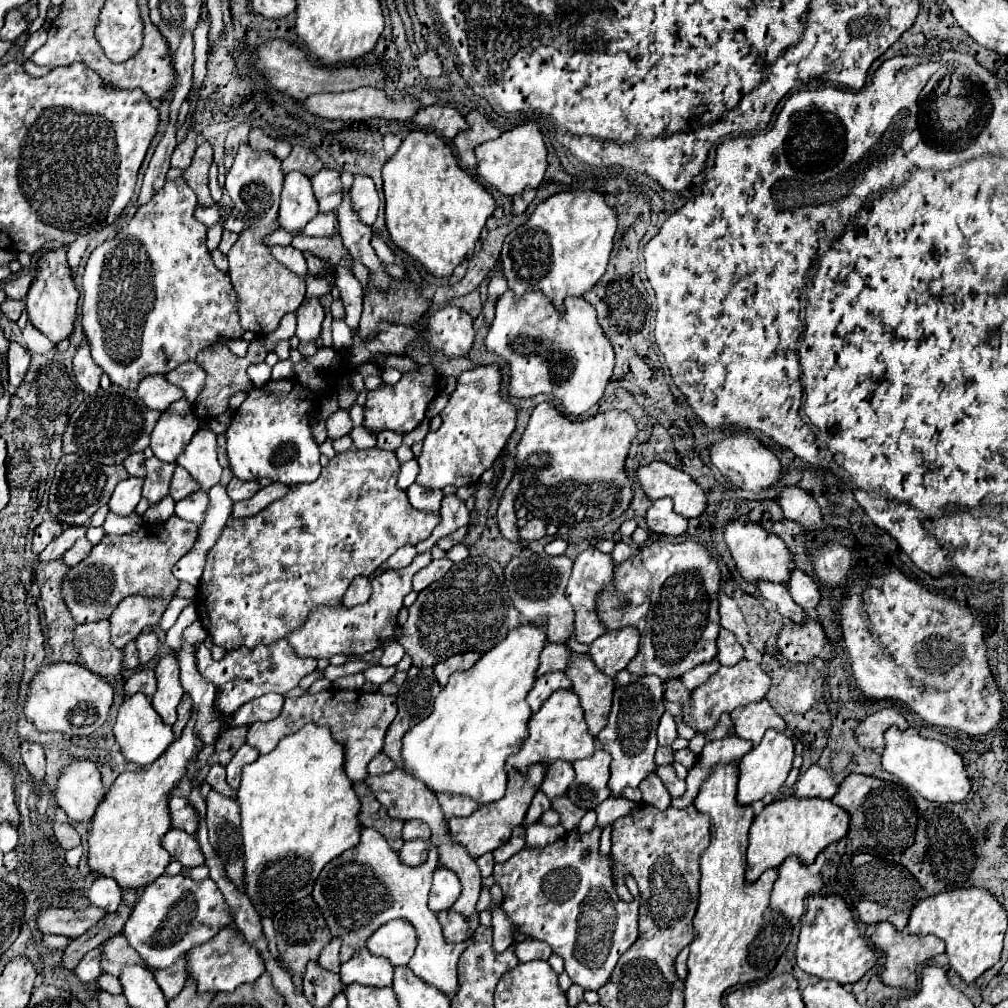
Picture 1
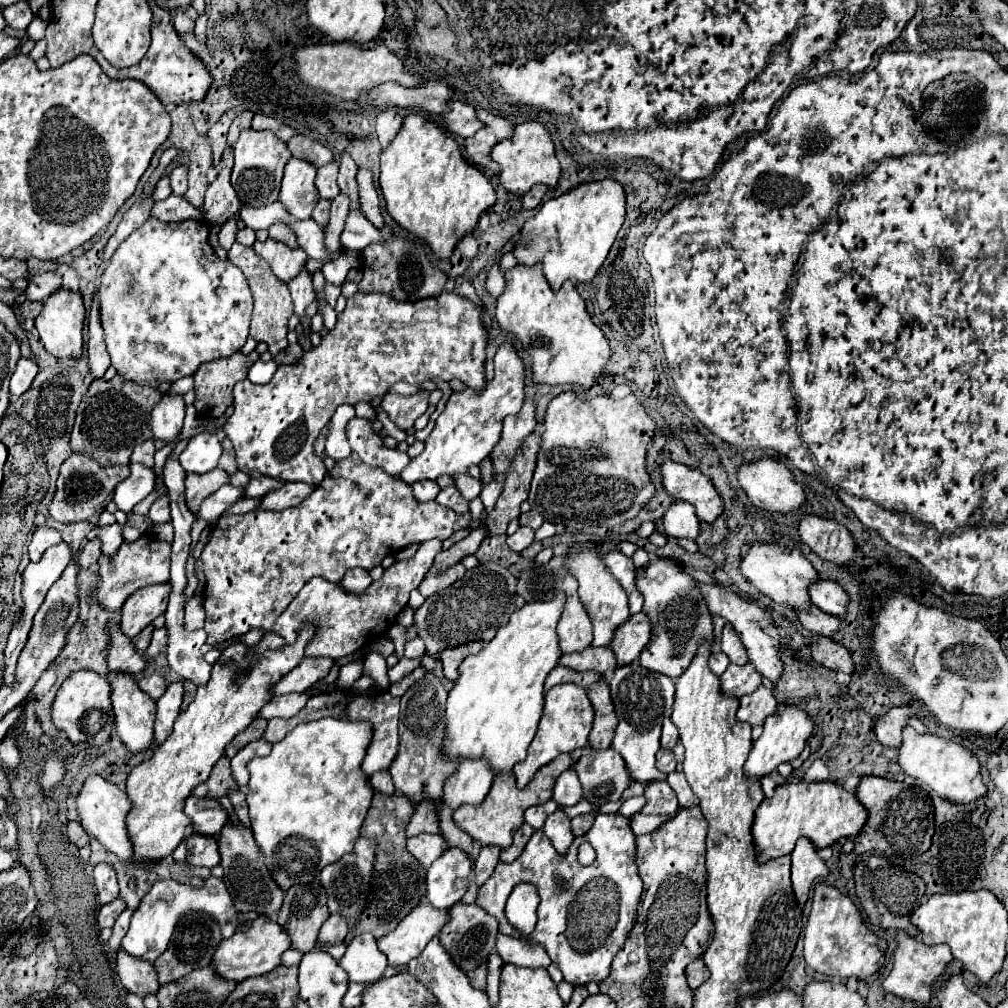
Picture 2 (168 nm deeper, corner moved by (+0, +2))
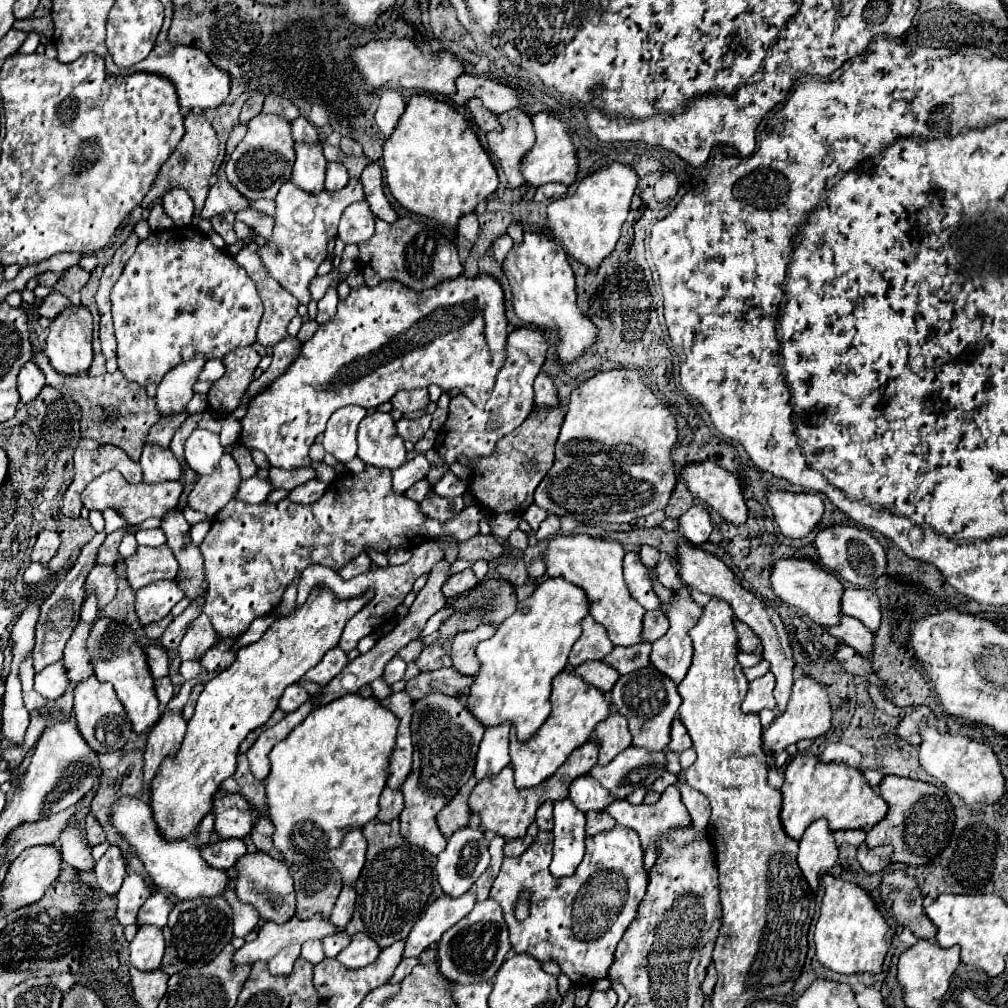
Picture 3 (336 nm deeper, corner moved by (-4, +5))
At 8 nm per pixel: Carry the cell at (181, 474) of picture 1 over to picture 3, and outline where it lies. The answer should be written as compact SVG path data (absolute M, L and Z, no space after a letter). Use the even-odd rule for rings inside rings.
M223 455L217 469L207 477L199 477L195 483L193 491L189 493L189 507L215 517L235 497L239 485L241 475L237 463L231 459L231 455Z

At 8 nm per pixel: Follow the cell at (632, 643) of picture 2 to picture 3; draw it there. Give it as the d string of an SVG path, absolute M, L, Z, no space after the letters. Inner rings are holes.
M661 609L655 611L647 611L645 619L643 619L643 631L645 631L645 641L653 643L659 637L663 637L669 629L669 621L665 619L665 613Z

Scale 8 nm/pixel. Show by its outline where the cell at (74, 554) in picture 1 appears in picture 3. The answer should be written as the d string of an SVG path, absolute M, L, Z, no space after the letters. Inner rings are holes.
M117 529L113 533L107 535L105 543L101 545L101 551L99 551L99 557L97 557L97 563L105 563L105 565L115 565L121 555L119 555L119 543L121 539L127 535L127 533L135 533L137 529Z

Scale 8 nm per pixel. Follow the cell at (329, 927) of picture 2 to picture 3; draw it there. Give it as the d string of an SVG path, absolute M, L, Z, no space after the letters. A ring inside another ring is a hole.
M345 885L337 903L335 903L335 909L331 913L331 923L335 927L341 927L341 931L345 929L345 925L349 923L351 915L353 915L353 907L355 907L355 889L351 885Z

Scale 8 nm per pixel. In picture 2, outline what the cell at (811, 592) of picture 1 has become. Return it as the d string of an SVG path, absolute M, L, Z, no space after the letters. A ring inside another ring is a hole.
M815 580L809 584L811 602L833 616L843 616L847 612L847 594L833 580Z

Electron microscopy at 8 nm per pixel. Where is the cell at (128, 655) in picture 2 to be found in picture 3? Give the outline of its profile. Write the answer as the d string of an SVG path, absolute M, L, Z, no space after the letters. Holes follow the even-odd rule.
M151 645L145 649L147 651L147 659L149 659L149 667L151 667L151 673L153 677L167 677L169 675L169 659L167 659L167 653L163 647L159 645Z

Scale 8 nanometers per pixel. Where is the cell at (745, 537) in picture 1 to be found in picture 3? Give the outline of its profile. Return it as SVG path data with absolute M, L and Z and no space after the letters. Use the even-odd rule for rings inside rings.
M781 559L781 561L777 561L771 571L771 585L773 585L773 591L777 597L781 597L785 603L805 611L815 623L825 625L825 627L839 623L841 599L843 599L845 587L835 575L823 571L819 567L819 563L815 563L813 559Z

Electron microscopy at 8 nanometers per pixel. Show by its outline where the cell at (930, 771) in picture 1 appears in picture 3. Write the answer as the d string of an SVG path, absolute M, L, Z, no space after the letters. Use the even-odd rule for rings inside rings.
M925 727L921 737L923 743L919 747L919 757L923 769L939 779L949 791L955 791L965 803L997 803L997 799L1005 795L1005 777L1001 773L999 759L989 745L963 735L941 735L935 727Z

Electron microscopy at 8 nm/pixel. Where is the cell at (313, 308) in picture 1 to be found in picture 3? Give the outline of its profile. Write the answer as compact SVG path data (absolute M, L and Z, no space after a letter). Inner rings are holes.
M349 179L349 183L343 189L327 191L313 195L291 181L283 183L279 189L279 195L275 197L275 227L273 235L267 239L265 247L259 247L259 259L263 261L267 273L281 283L291 295L299 299L299 303L307 305L311 301L309 295L309 281L317 275L317 267L327 259L327 243L337 237L337 223L343 213L343 209L351 203L363 201L363 185L359 179Z

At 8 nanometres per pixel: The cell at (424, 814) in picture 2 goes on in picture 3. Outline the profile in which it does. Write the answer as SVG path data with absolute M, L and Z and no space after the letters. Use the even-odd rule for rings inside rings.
M471 777L461 789L459 793L451 799L449 805L445 805L441 809L441 813L437 815L437 823L441 827L441 833L445 833L447 837L453 835L453 831L457 831L457 827L465 827L469 825L469 819L471 819L471 809L469 809L469 795L473 791L473 787L477 785L477 779Z

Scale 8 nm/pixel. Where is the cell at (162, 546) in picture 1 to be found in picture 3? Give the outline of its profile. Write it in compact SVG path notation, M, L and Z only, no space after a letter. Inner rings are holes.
M167 545L139 547L137 553L125 559L129 585L137 591L159 579L175 579L179 563Z

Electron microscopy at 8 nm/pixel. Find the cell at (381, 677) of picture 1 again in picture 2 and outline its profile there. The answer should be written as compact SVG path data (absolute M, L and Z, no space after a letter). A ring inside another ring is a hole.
M401 658L387 674L389 674L389 680L391 682L397 682L401 678L405 678L411 670L415 670L419 666L419 660L407 660L407 658Z

